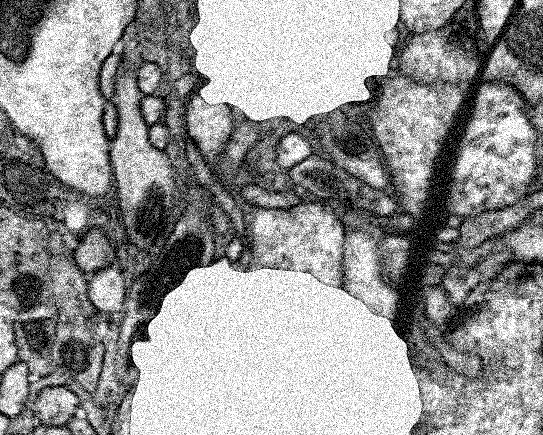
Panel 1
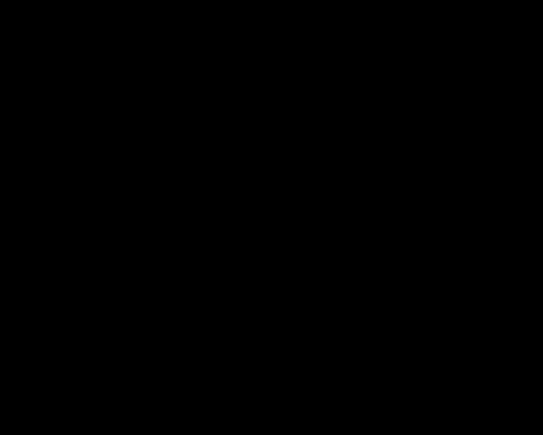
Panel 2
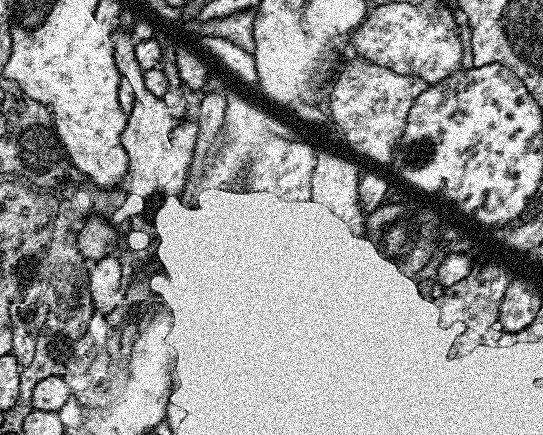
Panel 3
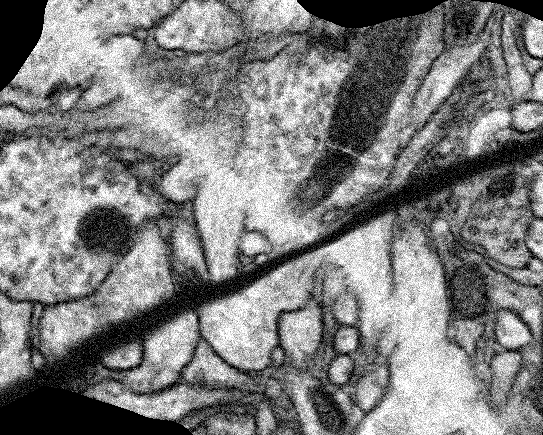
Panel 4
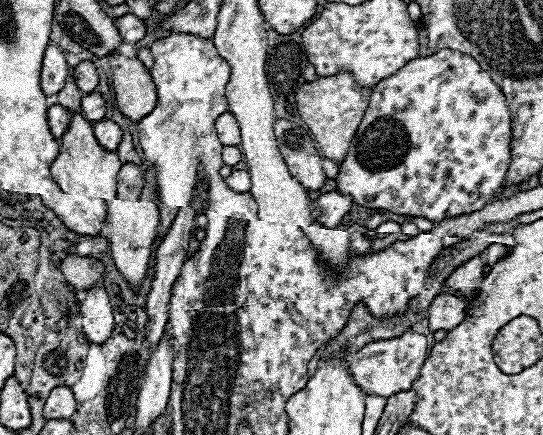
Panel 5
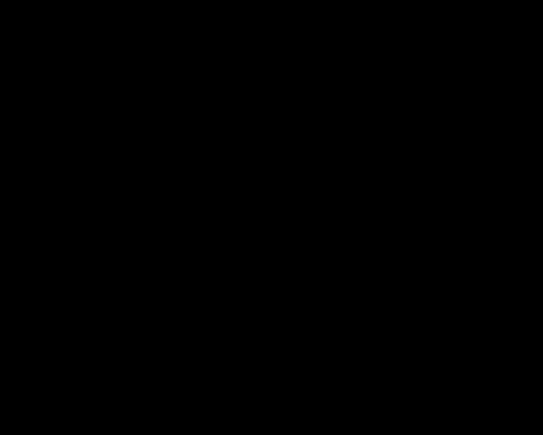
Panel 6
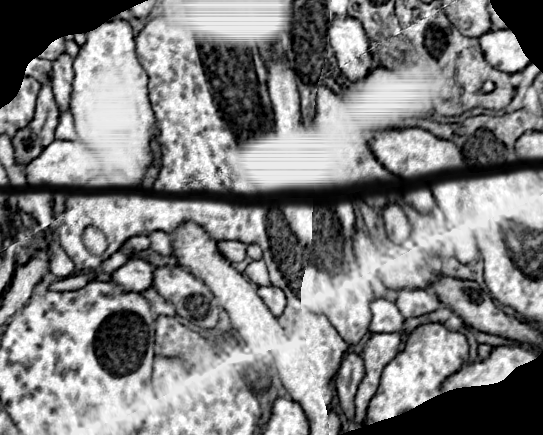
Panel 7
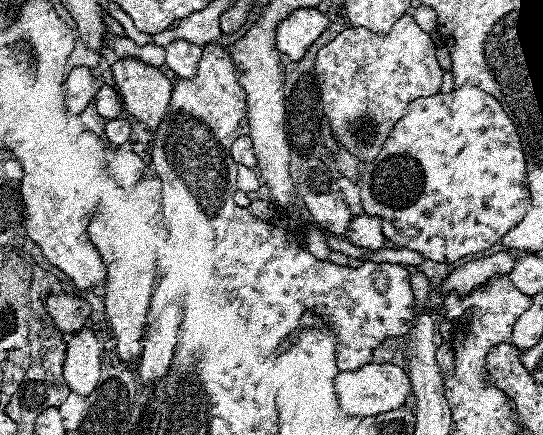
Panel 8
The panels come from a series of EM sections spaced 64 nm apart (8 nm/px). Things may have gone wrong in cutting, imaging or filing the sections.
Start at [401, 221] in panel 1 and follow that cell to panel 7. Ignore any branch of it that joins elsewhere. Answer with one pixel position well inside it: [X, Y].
[71, 370]

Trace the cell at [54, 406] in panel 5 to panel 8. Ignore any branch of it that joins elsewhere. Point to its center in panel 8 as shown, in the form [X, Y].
[50, 427]

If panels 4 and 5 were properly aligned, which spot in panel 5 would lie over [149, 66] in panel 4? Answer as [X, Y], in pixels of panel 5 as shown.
[418, 309]

